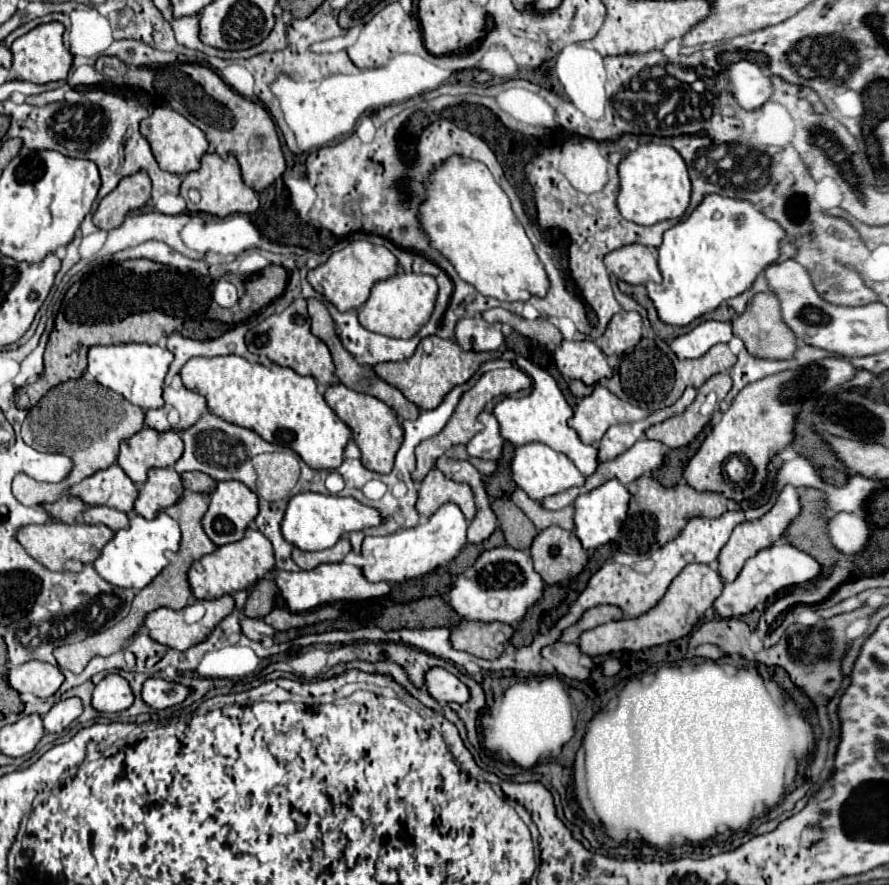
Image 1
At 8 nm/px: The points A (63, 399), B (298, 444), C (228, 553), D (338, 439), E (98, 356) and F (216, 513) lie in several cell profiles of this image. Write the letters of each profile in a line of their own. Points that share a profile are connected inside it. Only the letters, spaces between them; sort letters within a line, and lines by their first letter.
A
B D
C
E
F

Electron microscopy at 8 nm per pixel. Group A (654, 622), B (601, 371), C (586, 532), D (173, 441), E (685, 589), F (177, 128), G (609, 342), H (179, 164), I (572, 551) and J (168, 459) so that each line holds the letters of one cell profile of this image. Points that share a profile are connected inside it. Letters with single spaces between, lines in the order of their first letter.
A E
B
C
D J
F H
G
I

